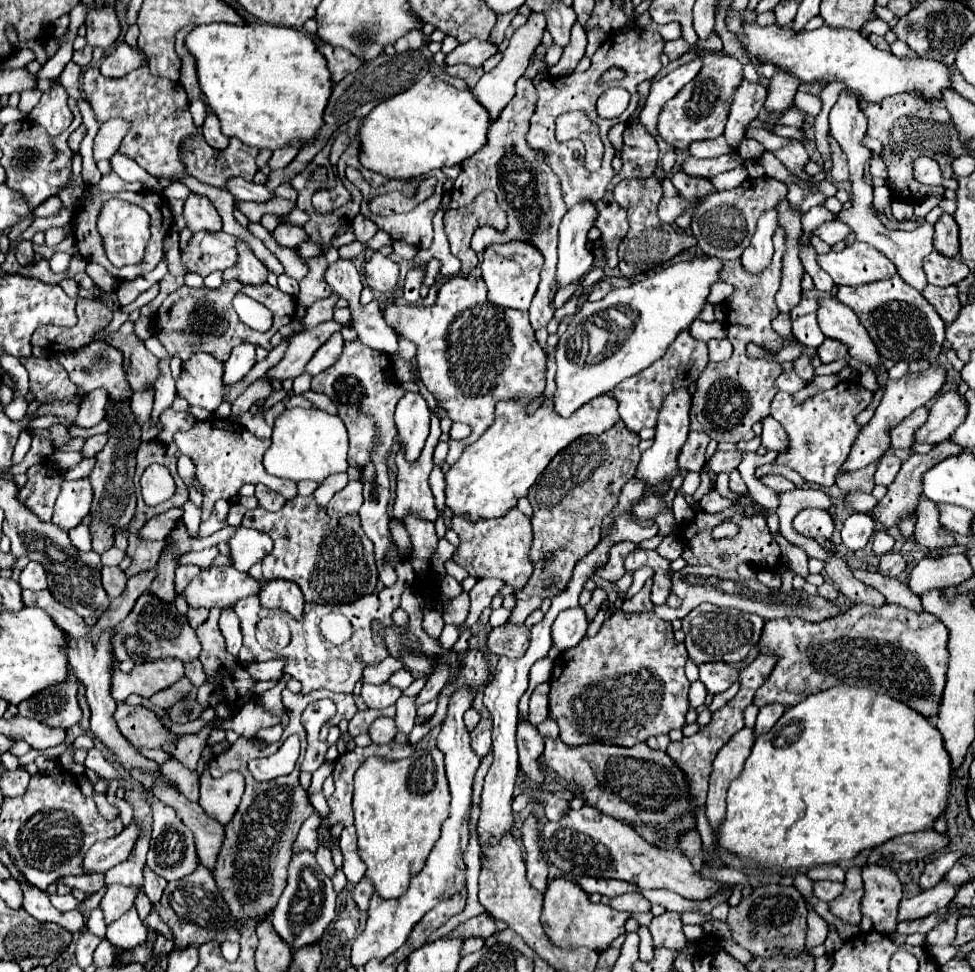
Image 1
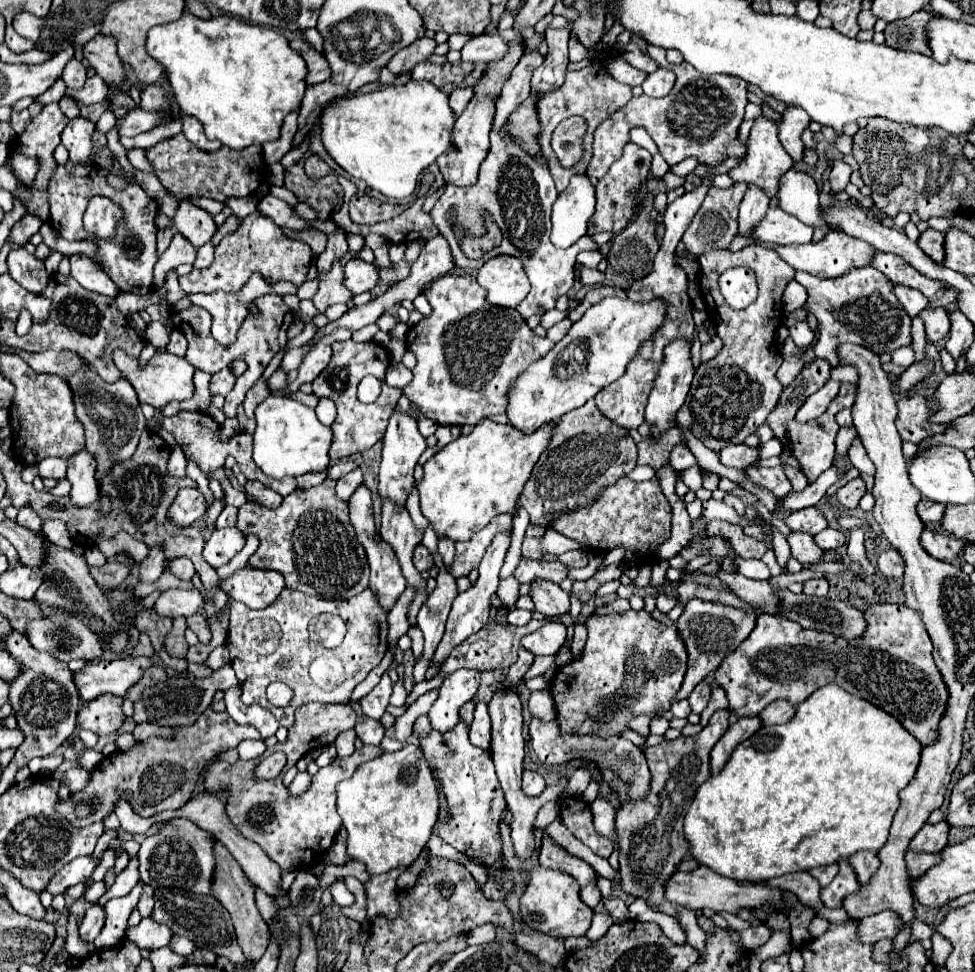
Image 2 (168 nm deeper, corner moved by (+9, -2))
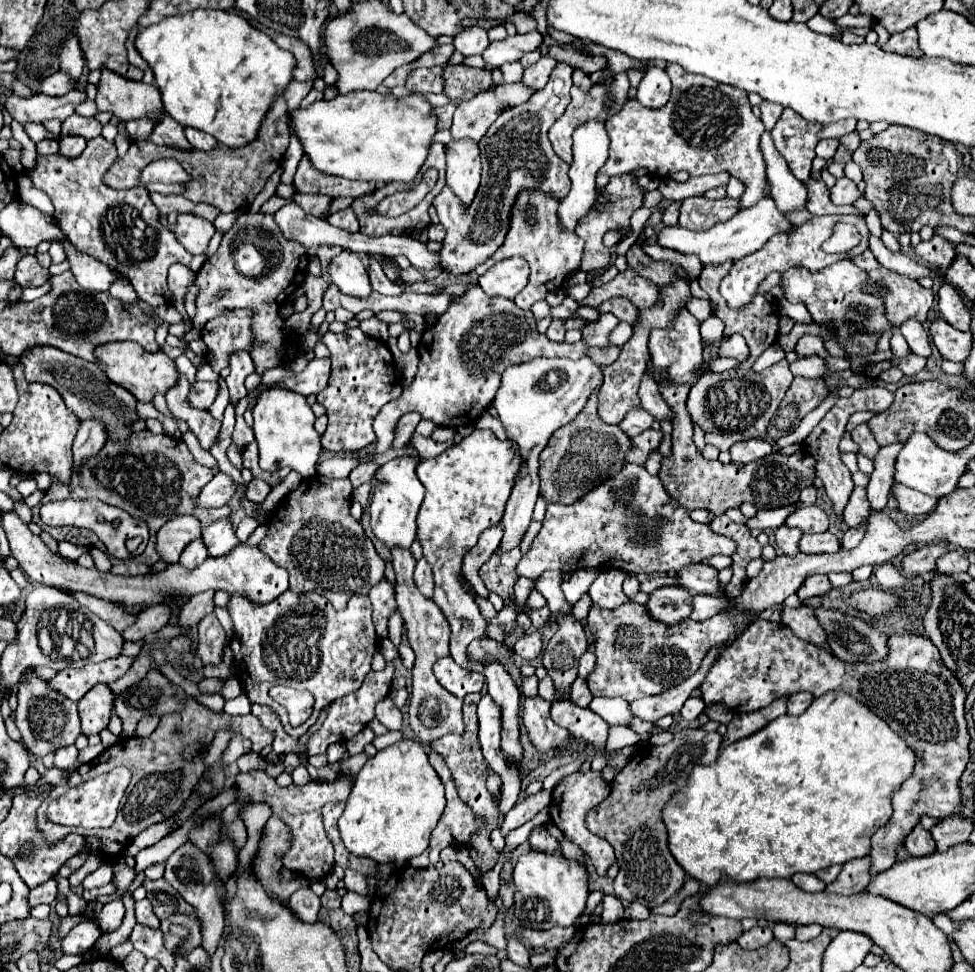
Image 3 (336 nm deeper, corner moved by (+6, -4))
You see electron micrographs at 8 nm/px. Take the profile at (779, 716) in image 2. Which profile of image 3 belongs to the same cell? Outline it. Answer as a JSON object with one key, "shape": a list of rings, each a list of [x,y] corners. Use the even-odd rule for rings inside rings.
{"shape":[[[795,693],[789,697],[789,703],[787,703],[787,713],[789,715],[801,715],[813,701],[813,695],[811,693]]]}

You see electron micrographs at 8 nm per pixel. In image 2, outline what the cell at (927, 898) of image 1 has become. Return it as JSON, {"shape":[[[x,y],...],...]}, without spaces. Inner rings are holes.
{"shape":[[[880,911],[876,915],[864,917],[860,923],[860,941],[876,943],[884,937],[896,937],[900,931],[900,915],[894,911]]]}

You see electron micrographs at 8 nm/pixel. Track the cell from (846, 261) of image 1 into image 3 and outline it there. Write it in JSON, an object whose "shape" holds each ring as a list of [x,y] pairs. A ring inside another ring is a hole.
{"shape":[[[823,215],[823,217],[813,217],[813,219],[809,219],[809,221],[803,223],[803,225],[795,225],[793,233],[777,233],[775,237],[771,237],[771,241],[767,241],[767,245],[765,245],[763,249],[759,249],[757,253],[747,255],[747,257],[743,257],[741,261],[733,263],[731,273],[721,281],[721,295],[725,297],[725,301],[729,303],[729,307],[739,309],[739,307],[747,305],[747,303],[753,299],[759,283],[761,283],[771,271],[785,271],[785,269],[797,267],[797,265],[803,265],[803,267],[807,267],[809,271],[819,271],[819,269],[835,263],[835,261],[837,261],[837,255],[825,253],[825,251],[821,249],[821,243],[823,243],[823,239],[831,237],[831,229],[833,229],[833,225],[835,225],[837,221],[853,223],[853,225],[859,229],[859,233],[861,233],[861,243],[859,243],[855,249],[851,249],[845,257],[855,257],[855,255],[863,253],[863,251],[869,247],[869,229],[867,229],[863,217],[857,217],[857,215],[845,215],[845,217]]]}

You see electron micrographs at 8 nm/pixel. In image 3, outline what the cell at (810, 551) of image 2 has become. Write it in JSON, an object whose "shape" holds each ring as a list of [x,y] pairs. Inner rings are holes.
{"shape":[[[781,525],[779,529],[775,529],[775,543],[777,547],[785,553],[785,555],[797,555],[799,549],[797,549],[797,543],[799,543],[799,537],[803,535],[801,529],[795,529],[795,527],[787,527],[787,525]]]}

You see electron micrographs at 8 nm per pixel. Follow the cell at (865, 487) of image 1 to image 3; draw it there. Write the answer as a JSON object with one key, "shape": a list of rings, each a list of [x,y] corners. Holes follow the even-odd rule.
{"shape":[[[855,487],[853,495],[849,497],[849,503],[845,507],[845,513],[843,513],[845,525],[849,529],[851,527],[859,527],[859,525],[863,525],[863,521],[867,517],[869,517],[869,501],[867,501],[865,489],[863,487]]]}

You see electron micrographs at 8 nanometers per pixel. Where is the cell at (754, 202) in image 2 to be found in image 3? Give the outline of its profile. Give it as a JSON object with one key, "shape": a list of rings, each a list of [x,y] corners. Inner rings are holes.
{"shape":[[[669,65],[665,71],[673,83],[671,99],[665,107],[647,109],[639,101],[629,99],[623,109],[607,121],[611,147],[609,159],[599,173],[615,177],[645,169],[649,175],[665,179],[677,171],[687,171],[691,177],[727,171],[747,185],[743,207],[761,201],[765,161],[759,151],[759,139],[765,129],[753,115],[747,93],[703,75],[689,75],[681,65]]]}

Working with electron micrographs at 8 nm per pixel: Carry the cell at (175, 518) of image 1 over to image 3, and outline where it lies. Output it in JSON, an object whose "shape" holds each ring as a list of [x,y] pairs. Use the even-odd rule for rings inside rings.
{"shape":[[[219,471],[211,479],[211,483],[207,483],[201,489],[201,493],[195,499],[195,503],[199,503],[201,507],[221,507],[221,505],[229,503],[229,499],[235,495],[235,491],[237,491],[235,481],[227,473]]]}

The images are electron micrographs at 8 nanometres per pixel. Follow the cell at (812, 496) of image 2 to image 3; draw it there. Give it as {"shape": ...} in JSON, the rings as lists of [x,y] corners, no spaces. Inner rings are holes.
{"shape":[[[789,505],[789,507],[783,507],[783,509],[767,509],[767,511],[757,511],[757,515],[753,519],[747,519],[745,521],[745,527],[747,529],[759,529],[759,531],[765,531],[765,529],[777,529],[781,527],[781,523],[787,519],[787,515],[791,511],[795,511],[799,505]]]}

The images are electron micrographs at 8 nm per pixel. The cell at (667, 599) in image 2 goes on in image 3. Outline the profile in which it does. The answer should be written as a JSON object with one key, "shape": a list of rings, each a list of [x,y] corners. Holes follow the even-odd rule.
{"shape":[[[661,587],[649,593],[647,611],[655,621],[661,621],[665,625],[677,625],[679,621],[689,619],[693,605],[693,597],[683,587]]]}

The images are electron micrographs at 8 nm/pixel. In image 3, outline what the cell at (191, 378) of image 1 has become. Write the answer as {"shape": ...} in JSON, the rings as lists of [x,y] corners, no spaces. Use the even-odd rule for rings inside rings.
{"shape":[[[115,341],[107,345],[99,345],[99,349],[95,349],[95,357],[111,383],[127,389],[137,401],[143,403],[151,403],[155,393],[167,393],[167,389],[171,389],[179,377],[175,369],[175,361],[171,357],[167,357],[161,351],[157,353],[145,351],[141,345],[135,345],[133,341]]]}

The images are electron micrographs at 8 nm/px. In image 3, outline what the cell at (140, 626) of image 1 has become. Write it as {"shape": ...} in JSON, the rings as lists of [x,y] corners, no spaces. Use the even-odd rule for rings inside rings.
{"shape":[[[207,591],[207,593],[197,593],[193,595],[183,607],[181,607],[181,627],[187,627],[187,625],[195,625],[201,617],[205,617],[207,613],[211,613],[215,609],[213,605],[213,595],[215,591]]]}

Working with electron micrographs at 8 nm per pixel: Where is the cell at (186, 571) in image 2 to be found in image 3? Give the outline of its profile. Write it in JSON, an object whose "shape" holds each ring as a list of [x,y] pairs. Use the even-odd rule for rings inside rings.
{"shape":[[[197,537],[195,541],[191,541],[191,543],[183,549],[179,563],[181,563],[183,567],[187,567],[187,569],[195,569],[195,567],[199,567],[199,565],[205,561],[205,557],[207,557],[207,547],[203,545],[201,537]]]}

